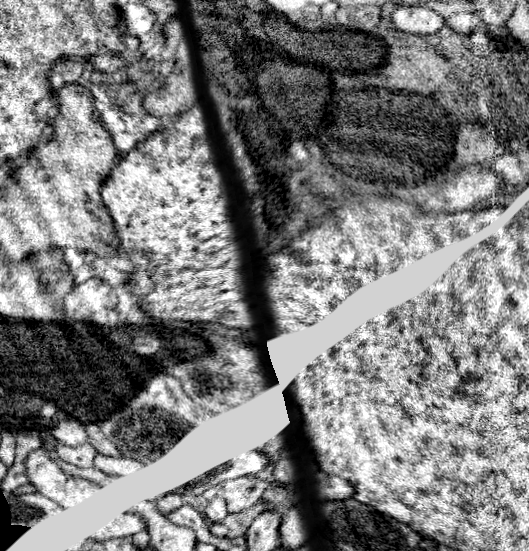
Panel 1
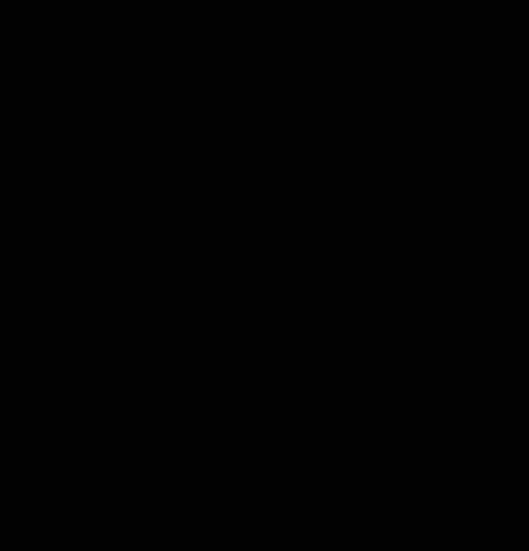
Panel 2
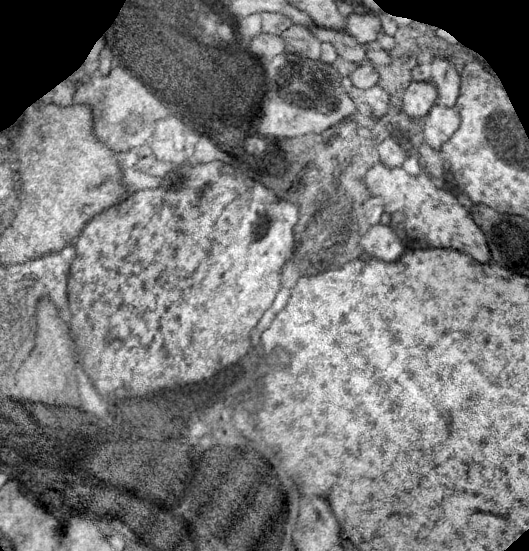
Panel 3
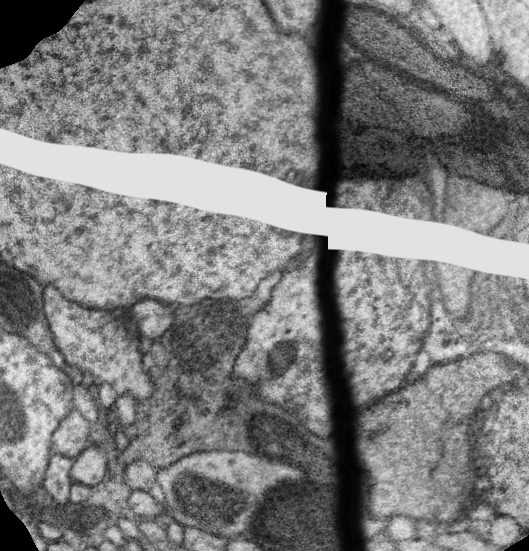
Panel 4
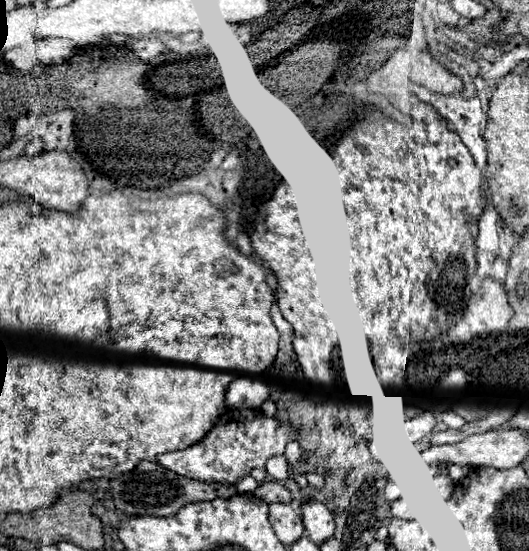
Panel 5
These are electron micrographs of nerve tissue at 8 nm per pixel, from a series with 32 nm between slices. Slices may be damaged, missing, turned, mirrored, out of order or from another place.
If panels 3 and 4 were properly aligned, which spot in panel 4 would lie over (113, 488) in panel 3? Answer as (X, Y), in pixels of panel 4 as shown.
(436, 88)

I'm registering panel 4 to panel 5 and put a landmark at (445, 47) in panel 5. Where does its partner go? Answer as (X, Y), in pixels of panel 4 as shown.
(490, 290)

